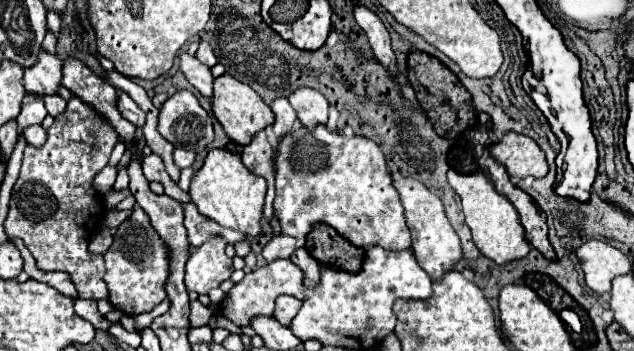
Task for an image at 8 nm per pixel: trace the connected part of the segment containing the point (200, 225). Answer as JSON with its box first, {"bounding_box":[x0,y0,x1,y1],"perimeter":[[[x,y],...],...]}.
{"bounding_box":[182,204,246,248],"perimeter":[[[182,204],[184,208],[184,226],[188,230],[188,242],[192,248],[202,246],[206,240],[222,236],[224,240],[228,240],[228,244],[236,244],[246,240],[246,236],[242,236],[242,232],[218,226],[218,222],[212,222],[210,218],[202,216],[198,212],[198,208],[194,208],[194,204]]]}

